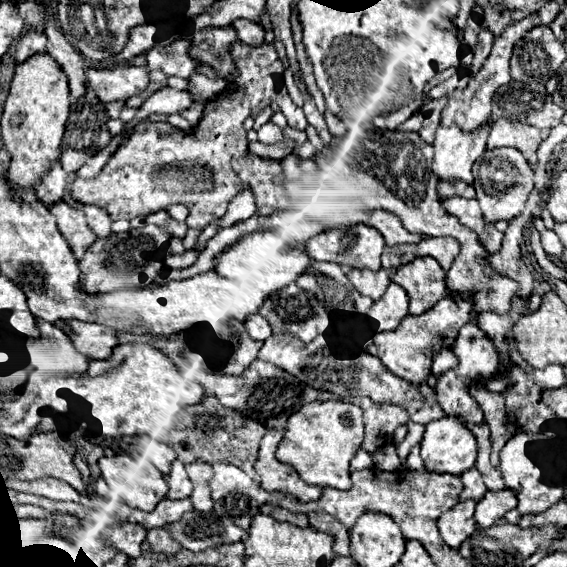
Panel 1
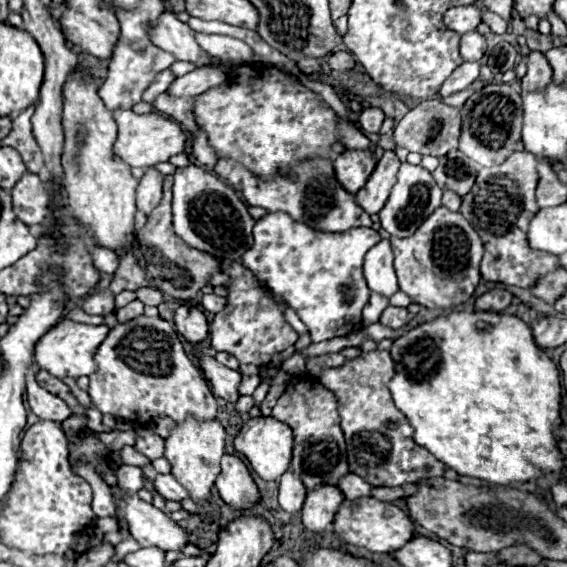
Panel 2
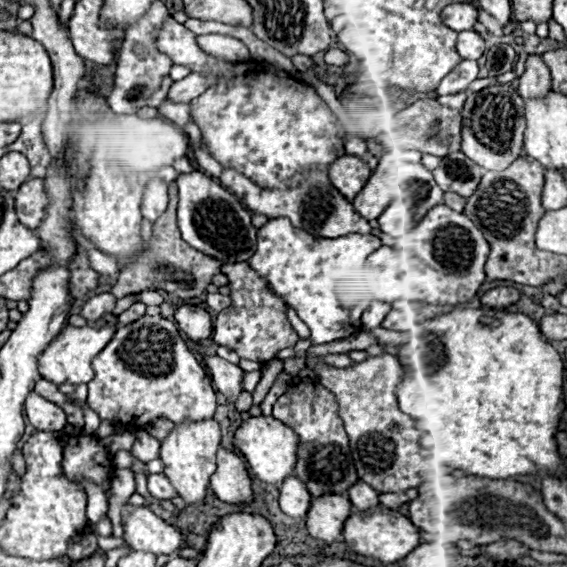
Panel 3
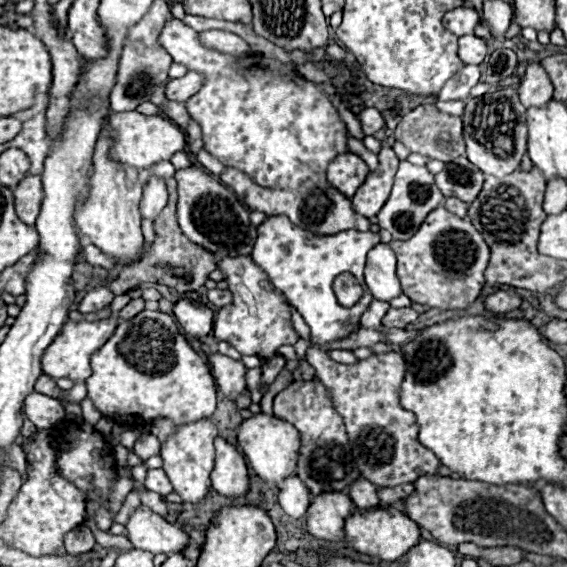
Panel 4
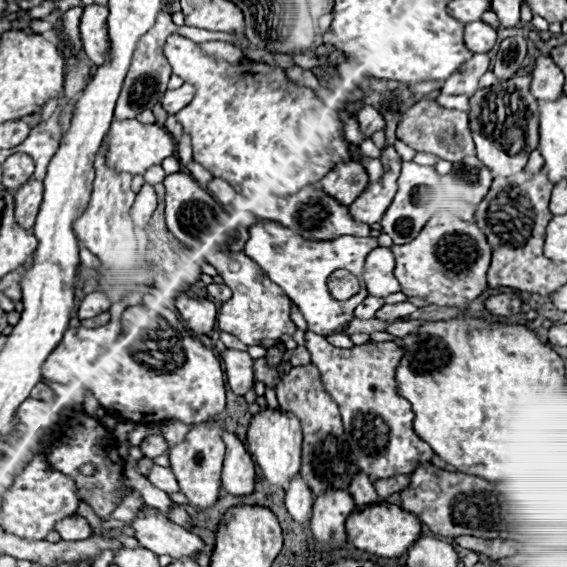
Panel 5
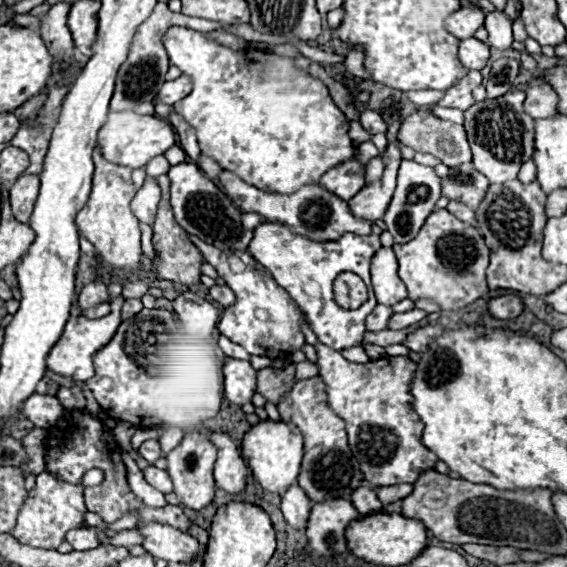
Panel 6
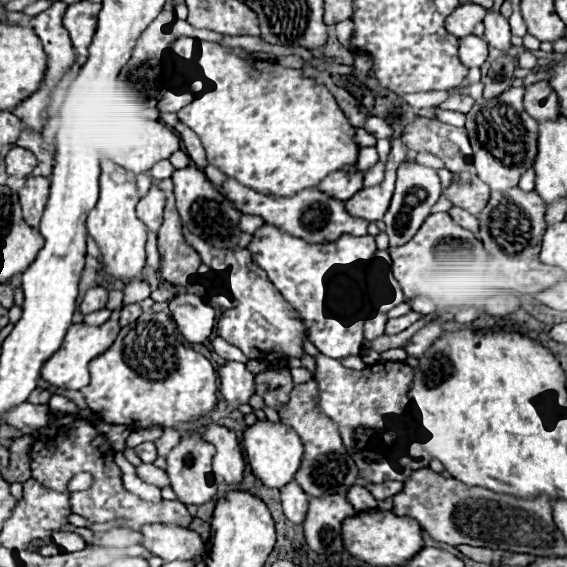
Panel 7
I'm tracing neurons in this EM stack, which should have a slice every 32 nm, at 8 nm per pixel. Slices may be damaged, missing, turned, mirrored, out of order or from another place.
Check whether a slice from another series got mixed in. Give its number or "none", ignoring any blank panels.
1

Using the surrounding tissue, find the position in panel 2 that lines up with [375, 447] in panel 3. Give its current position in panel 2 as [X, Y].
[369, 442]

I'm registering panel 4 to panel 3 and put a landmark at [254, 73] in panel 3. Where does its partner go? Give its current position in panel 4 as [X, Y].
[253, 69]

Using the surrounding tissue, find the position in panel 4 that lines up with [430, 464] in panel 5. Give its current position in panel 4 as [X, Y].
[433, 472]

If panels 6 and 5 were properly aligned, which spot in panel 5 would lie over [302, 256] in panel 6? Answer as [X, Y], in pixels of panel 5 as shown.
[297, 256]

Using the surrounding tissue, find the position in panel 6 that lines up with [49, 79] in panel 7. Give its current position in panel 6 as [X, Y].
[50, 80]

